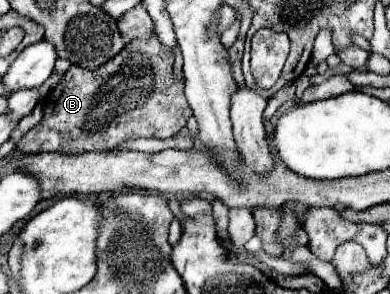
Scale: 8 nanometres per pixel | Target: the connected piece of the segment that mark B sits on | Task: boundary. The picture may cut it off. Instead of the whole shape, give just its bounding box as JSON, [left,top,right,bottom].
[17,34,193,154]

